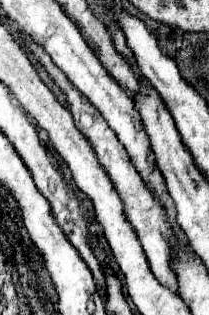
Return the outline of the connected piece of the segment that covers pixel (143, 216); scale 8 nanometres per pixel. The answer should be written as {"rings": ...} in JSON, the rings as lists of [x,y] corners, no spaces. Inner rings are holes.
{"rings":[[[23,34],[25,40],[27,40],[27,48],[37,56],[37,60],[47,68],[49,76],[55,80],[55,84],[65,92],[67,96],[67,102],[69,102],[69,108],[71,108],[71,114],[73,114],[73,120],[75,120],[75,126],[89,138],[93,150],[97,152],[97,158],[99,162],[103,164],[103,168],[107,170],[115,190],[119,192],[119,196],[123,198],[123,204],[125,204],[125,214],[127,214],[127,220],[133,224],[139,240],[141,240],[141,246],[147,254],[147,260],[149,260],[149,266],[155,274],[155,278],[159,278],[159,282],[163,282],[165,286],[177,290],[177,278],[173,274],[173,270],[169,268],[169,258],[173,254],[173,244],[175,244],[175,236],[171,234],[171,226],[165,222],[165,212],[163,208],[153,200],[151,192],[145,188],[139,172],[135,170],[135,166],[131,164],[131,158],[127,154],[127,150],[121,146],[117,134],[107,126],[105,118],[99,114],[99,110],[95,110],[95,106],[91,106],[91,102],[67,80],[67,76],[63,72],[59,72],[59,68],[53,64],[53,60],[49,58],[49,54],[39,46],[35,44],[27,34]]]}

